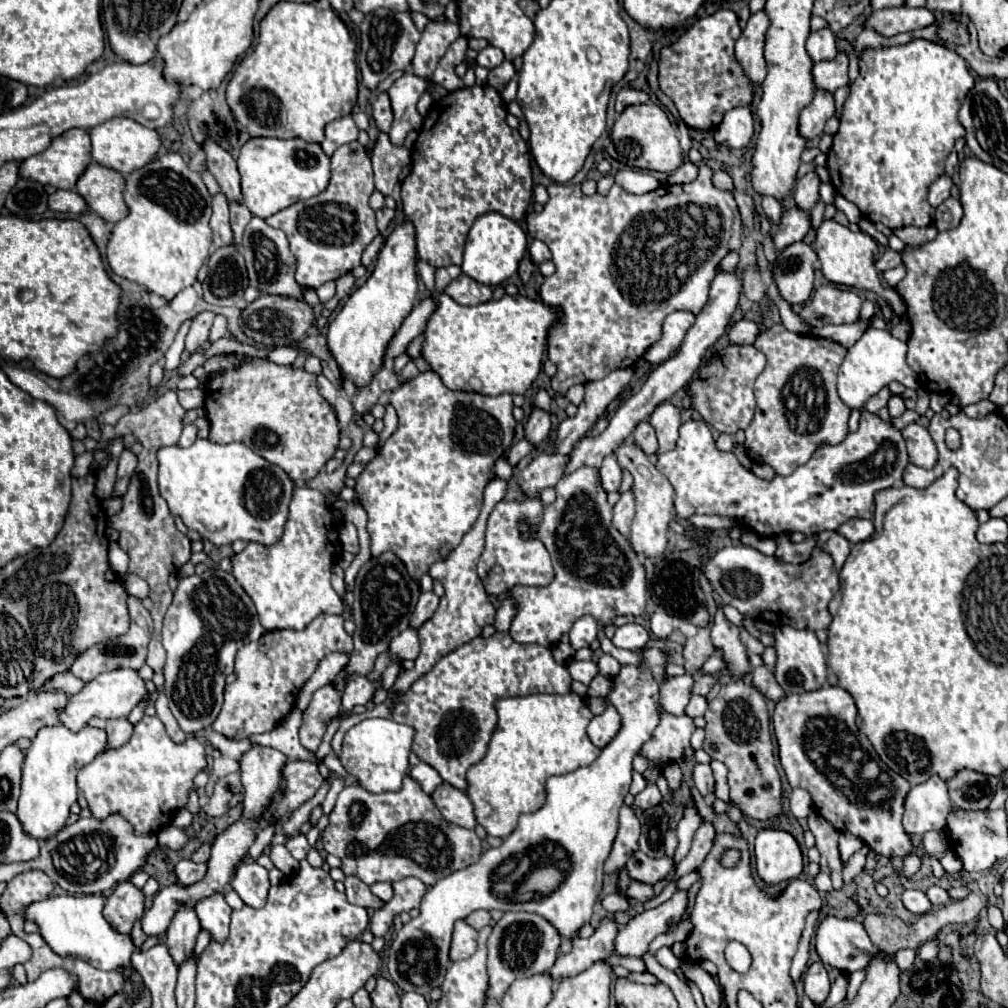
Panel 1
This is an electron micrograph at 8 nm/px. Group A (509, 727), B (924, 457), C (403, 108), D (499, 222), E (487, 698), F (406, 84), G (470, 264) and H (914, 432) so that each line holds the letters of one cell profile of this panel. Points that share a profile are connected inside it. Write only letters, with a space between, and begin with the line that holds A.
A
B H
C F
D G
E

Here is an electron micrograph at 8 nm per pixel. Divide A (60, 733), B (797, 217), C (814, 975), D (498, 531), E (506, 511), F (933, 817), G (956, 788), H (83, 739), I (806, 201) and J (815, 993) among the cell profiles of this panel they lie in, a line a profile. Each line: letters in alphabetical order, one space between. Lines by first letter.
A H
B
C J
D E
F
G
I

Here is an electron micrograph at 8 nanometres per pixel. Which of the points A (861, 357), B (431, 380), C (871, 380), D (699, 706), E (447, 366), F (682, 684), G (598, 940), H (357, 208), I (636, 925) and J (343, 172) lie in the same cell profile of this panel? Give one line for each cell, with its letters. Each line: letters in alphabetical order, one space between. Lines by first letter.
A C
B
D
E
F
G
H J
I

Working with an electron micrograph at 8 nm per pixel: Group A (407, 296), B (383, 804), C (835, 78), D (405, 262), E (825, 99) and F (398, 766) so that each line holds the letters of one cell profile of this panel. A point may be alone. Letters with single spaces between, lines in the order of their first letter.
A D
B
C
E
F

